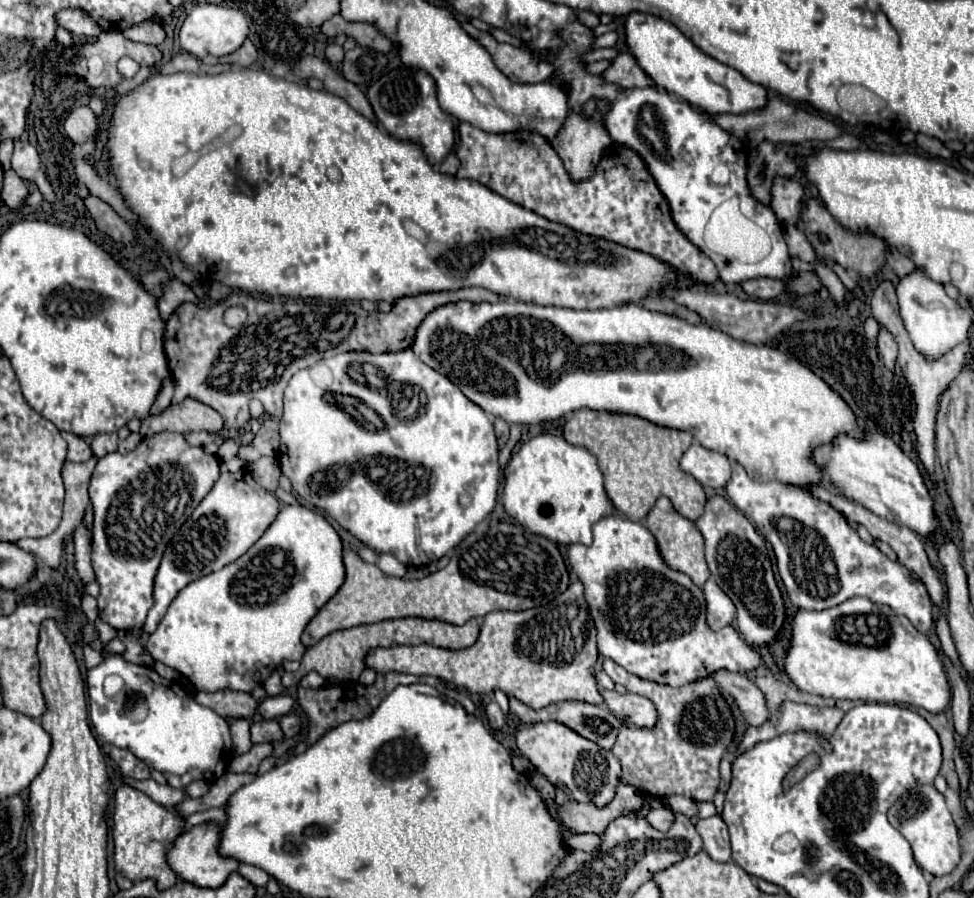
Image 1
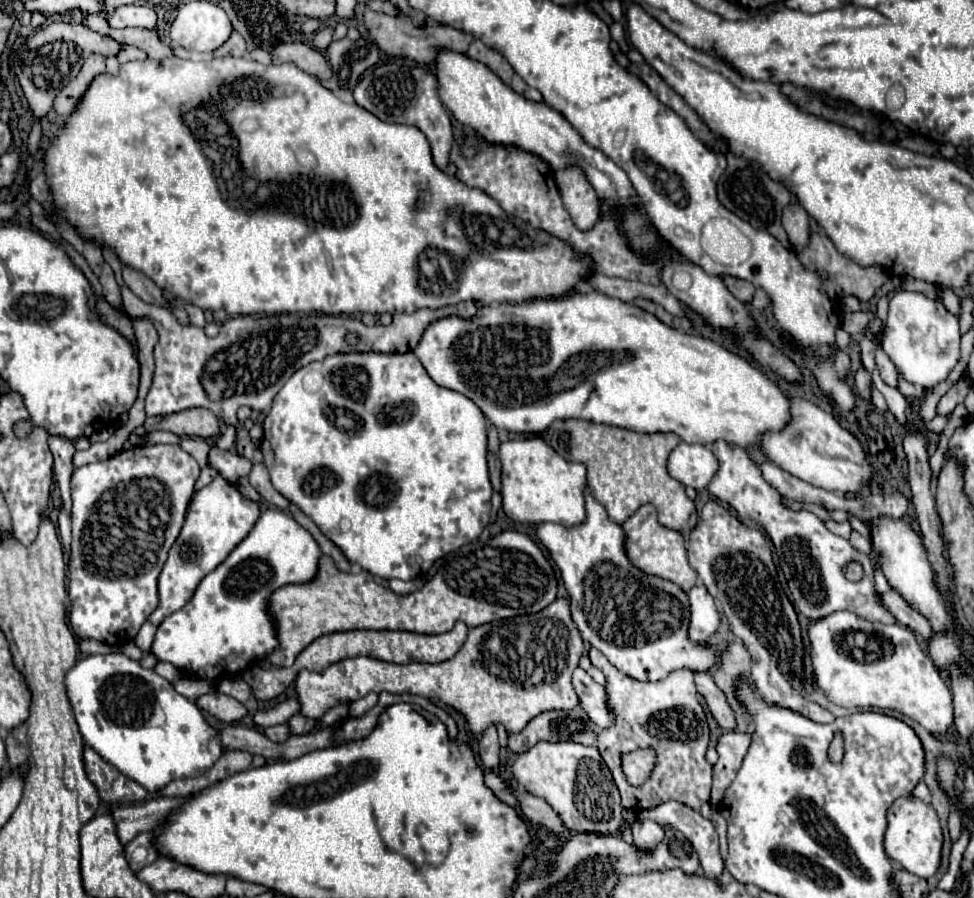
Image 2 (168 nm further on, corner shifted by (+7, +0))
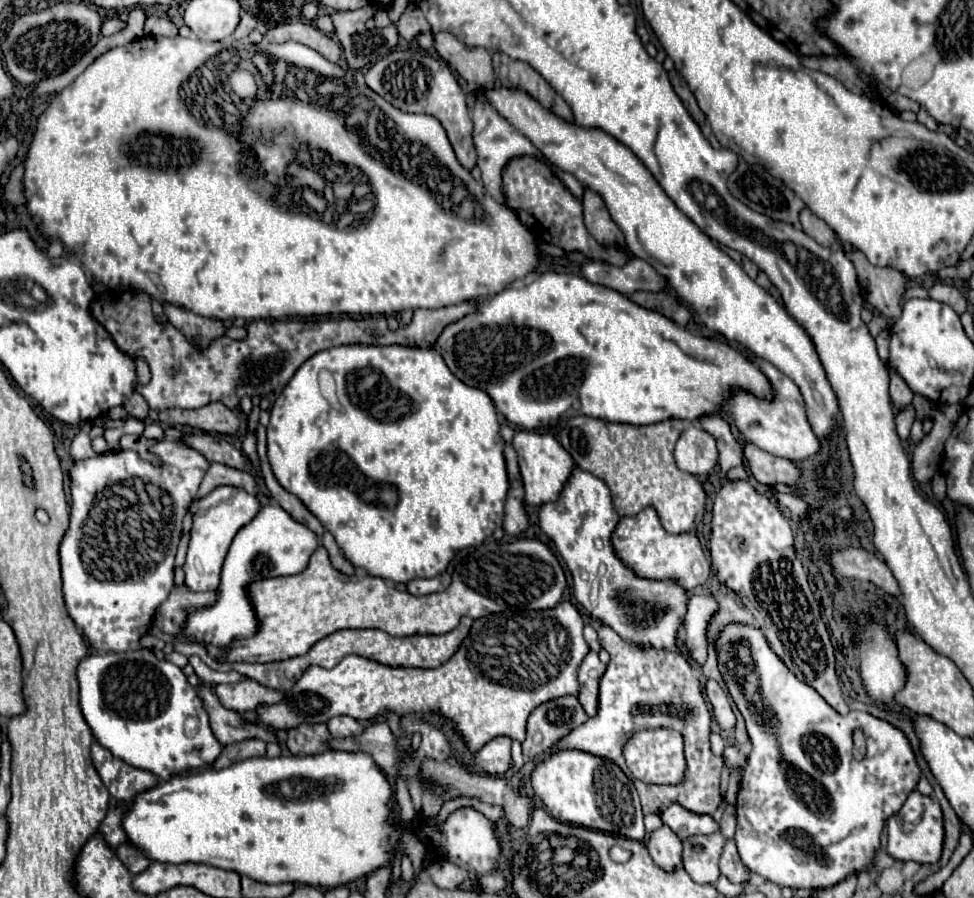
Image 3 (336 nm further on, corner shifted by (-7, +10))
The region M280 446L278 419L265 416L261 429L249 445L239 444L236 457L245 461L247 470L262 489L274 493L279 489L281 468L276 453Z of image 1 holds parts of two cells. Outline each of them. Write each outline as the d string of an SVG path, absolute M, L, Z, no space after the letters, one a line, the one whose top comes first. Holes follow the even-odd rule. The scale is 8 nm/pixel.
M265 416L261 420L261 429L254 435L249 445L239 444L236 457L245 461L246 467L257 462L263 456L276 456L280 446L278 419Z
M276 456L260 457L257 462L248 466L247 470L262 489L274 494L279 489L279 476L282 472Z

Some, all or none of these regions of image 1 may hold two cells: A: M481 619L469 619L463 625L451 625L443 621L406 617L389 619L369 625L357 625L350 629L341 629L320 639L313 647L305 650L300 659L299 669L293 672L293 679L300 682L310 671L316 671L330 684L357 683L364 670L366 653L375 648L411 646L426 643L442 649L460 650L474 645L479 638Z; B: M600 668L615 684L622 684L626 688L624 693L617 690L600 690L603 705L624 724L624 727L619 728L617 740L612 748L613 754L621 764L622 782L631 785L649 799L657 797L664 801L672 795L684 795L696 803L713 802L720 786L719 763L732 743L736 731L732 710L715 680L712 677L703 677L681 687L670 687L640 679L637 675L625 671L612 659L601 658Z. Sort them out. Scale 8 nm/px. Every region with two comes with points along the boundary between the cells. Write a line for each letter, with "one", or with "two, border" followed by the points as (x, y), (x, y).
A: one
B: two, border (626, 692), (634, 692), (645, 696), (656, 711), (656, 722), (651, 727), (624, 727)

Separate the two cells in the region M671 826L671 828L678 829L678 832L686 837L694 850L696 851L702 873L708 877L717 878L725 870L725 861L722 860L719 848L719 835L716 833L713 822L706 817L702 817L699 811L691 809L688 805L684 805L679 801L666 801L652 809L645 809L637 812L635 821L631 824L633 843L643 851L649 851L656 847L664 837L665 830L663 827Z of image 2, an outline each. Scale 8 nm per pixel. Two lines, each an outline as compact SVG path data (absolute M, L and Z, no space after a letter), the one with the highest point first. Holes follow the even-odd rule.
M666 801L652 809L645 809L637 812L636 818L651 819L656 821L662 827L671 826L671 828L678 829L678 832L686 837L694 850L696 851L699 863L701 866L702 873L708 877L717 878L725 870L725 861L722 860L719 848L719 835L716 833L713 822L706 817L702 817L699 811L691 809L688 805L684 805L679 801Z
M636 818L631 827L634 836L633 843L643 851L656 847L665 834L663 827L651 819Z

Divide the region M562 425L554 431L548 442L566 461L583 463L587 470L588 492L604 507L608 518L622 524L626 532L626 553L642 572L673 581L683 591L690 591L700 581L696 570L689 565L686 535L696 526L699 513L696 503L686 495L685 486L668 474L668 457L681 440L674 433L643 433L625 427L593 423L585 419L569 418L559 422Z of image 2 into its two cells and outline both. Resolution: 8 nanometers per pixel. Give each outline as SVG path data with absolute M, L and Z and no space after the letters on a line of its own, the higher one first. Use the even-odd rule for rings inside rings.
M569 418L559 422L562 425L558 431L554 431L552 439L548 442L552 448L562 455L566 461L583 463L587 470L588 492L604 507L608 518L614 523L624 524L631 515L634 515L641 505L652 503L656 506L658 519L665 527L670 527L681 533L687 534L696 526L699 513L696 511L696 503L686 495L685 486L668 474L668 457L671 451L681 440L674 433L643 433L632 431L625 427L593 423L585 419Z
M646 503L638 508L634 515L631 515L624 524L626 532L626 553L642 572L649 573L673 581L680 586L683 591L690 591L700 581L696 570L689 565L686 548L686 535L670 527L665 527L658 519L656 506L652 503Z

